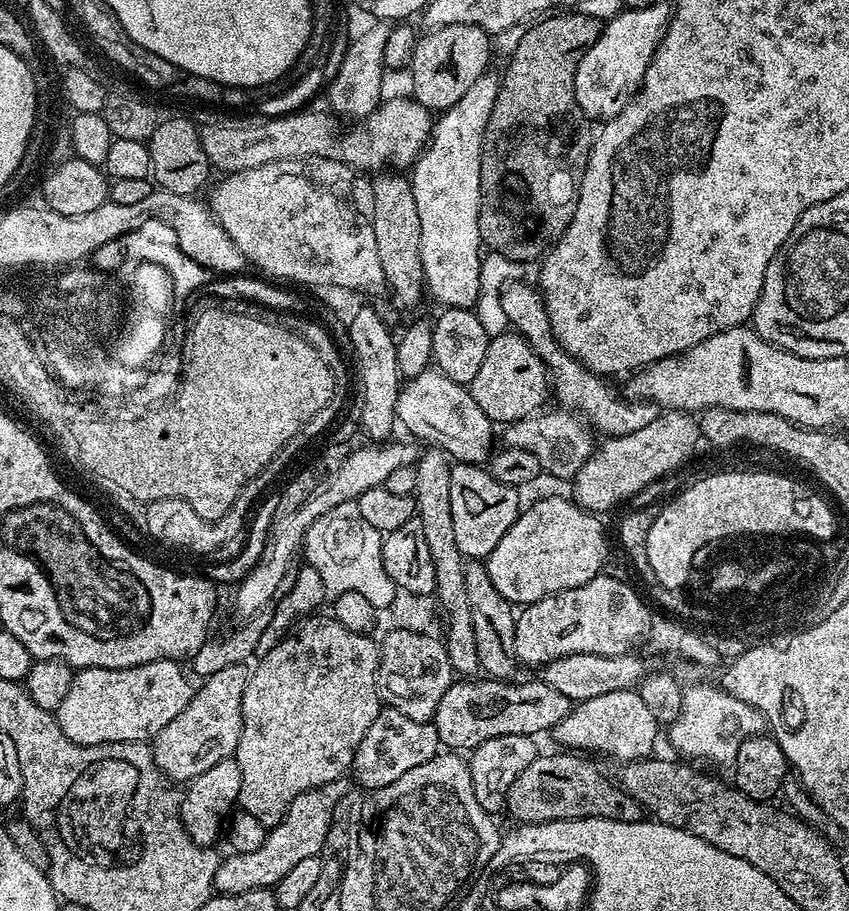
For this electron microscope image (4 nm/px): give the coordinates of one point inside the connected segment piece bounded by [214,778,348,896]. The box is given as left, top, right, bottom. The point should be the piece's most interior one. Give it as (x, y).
(301, 833)

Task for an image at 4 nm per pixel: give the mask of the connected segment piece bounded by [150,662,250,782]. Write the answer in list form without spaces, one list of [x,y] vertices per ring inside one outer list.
[[[243,663],[227,664],[222,666],[222,670],[218,670],[218,674],[210,674],[203,681],[204,684],[193,691],[190,702],[186,706],[186,710],[182,710],[182,714],[178,714],[178,718],[174,718],[174,722],[170,722],[170,726],[162,726],[162,730],[151,741],[150,747],[153,756],[156,758],[156,765],[163,770],[165,776],[173,782],[191,782],[194,778],[198,778],[198,774],[206,774],[206,770],[210,770],[210,766],[215,766],[217,762],[235,757],[236,747],[240,741],[242,734],[242,698],[246,694],[246,686],[248,685],[249,669]]]

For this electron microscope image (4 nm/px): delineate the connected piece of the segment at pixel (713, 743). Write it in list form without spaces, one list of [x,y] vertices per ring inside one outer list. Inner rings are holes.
[[[696,684],[693,688],[683,689],[680,712],[667,732],[669,731],[669,742],[681,752],[681,757],[691,758],[693,761],[713,760],[716,764],[724,764],[727,760],[728,763],[735,761],[738,746],[742,746],[746,738],[761,735],[765,728],[766,721],[754,706],[734,698],[723,687],[711,688],[708,684]]]

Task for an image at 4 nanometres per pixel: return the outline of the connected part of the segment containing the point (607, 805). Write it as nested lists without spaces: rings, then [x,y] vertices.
[[[568,750],[557,751],[557,756],[544,756],[544,754],[537,755],[534,762],[530,762],[530,766],[526,766],[526,770],[522,770],[522,774],[518,774],[517,780],[514,781],[514,786],[510,786],[510,794],[506,798],[504,803],[507,815],[513,816],[513,821],[521,824],[537,824],[538,822],[550,822],[551,820],[577,820],[578,818],[610,818],[611,820],[638,820],[641,819],[642,809],[623,788],[620,787],[619,783],[615,779],[612,780],[599,768],[596,764],[591,764],[589,757],[584,754],[573,754]]]

